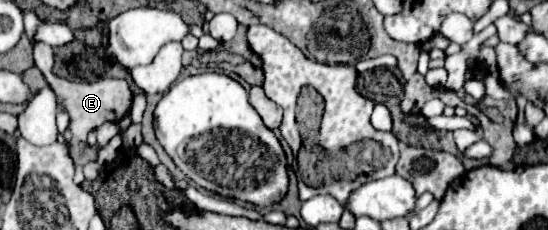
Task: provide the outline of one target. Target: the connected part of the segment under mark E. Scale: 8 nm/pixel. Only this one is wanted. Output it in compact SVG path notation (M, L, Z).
M38 42L34 46L34 62L46 76L46 82L56 92L56 96L62 98L62 102L66 102L66 112L70 116L70 132L76 140L84 142L88 132L96 130L104 122L120 122L124 116L130 114L132 92L126 80L102 78L102 82L70 82L66 78L58 78L54 74L54 48L44 42Z

